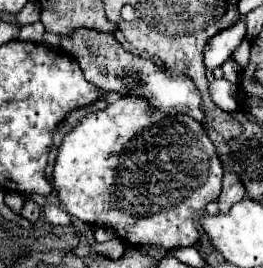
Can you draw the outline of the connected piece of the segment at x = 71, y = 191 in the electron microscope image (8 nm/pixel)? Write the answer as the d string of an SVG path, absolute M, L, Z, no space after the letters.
M122 97L114 103L110 103L106 109L90 113L88 117L84 117L62 141L62 145L58 147L58 157L56 157L56 165L54 165L54 191L60 197L60 203L66 207L66 211L74 217L78 217L80 221L88 223L88 225L108 225L114 235L118 239L122 239L128 245L160 245L164 249L178 249L178 247L192 247L198 243L200 233L196 229L196 213L202 211L210 201L216 201L222 189L222 163L216 155L216 149L210 141L210 137L206 135L204 127L200 121L192 119L190 115L168 115L158 111L156 107L152 107L146 99L142 97Z

